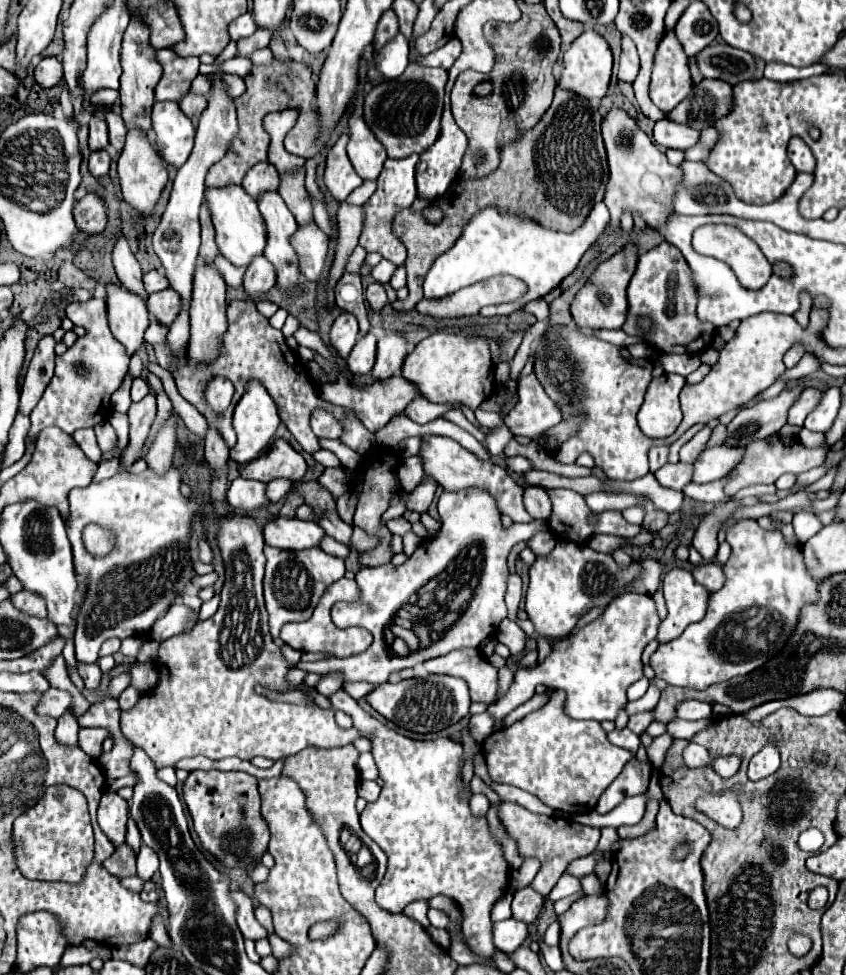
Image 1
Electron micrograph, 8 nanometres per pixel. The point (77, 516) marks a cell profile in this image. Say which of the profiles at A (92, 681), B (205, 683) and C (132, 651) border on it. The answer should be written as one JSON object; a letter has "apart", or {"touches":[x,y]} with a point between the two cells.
{"A":{"touches":[87,662]},"B":{"touches":[210,497]},"C":{"touches":[134,636]}}

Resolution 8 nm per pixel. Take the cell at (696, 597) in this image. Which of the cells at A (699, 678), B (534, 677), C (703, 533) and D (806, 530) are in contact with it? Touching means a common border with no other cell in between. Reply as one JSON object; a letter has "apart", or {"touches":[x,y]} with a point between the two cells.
{"A":{"touches":[690,624]},"B":{"touches":[657,629]},"C":"apart","D":"apart"}

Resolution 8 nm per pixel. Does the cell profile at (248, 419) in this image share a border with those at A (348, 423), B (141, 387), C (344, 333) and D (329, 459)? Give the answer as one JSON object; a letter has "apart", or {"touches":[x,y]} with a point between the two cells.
{"A":{"touches":[241,397]},"B":"apart","C":"apart","D":"apart"}

